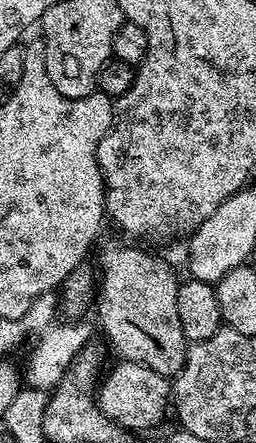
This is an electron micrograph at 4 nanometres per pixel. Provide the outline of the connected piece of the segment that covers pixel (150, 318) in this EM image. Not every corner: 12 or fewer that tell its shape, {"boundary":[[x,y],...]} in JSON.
{"boundary":[[117,244],[95,312],[121,360],[166,378],[185,364],[179,276]]}

